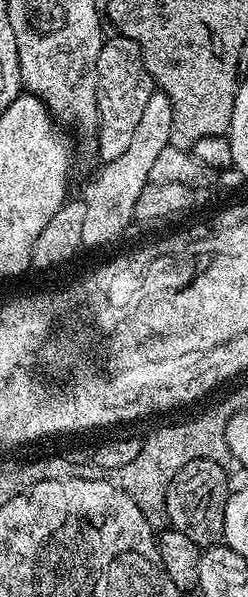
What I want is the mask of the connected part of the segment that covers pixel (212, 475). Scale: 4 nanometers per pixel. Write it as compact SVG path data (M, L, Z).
M193 461L179 470L167 490L167 506L163 509L163 516L173 523L172 531L187 534L199 546L216 545L225 535L223 514L229 501L229 484L231 478L215 462Z

